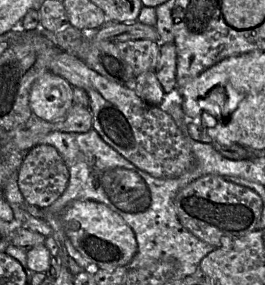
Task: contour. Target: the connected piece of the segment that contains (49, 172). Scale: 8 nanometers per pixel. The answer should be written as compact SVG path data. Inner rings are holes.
M37 144L26 152L16 175L26 202L38 208L47 208L57 201L69 182L65 161L48 144Z

